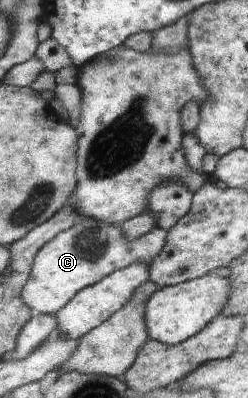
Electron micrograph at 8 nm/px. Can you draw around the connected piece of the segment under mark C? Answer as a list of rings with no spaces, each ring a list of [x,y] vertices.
[[[78,219],[70,230],[62,231],[38,251],[32,266],[32,277],[25,284],[21,296],[32,313],[55,315],[86,287],[108,278],[114,271],[136,263],[150,265],[165,249],[168,236],[168,230],[155,226],[140,239],[129,239],[119,226],[105,220]]]

